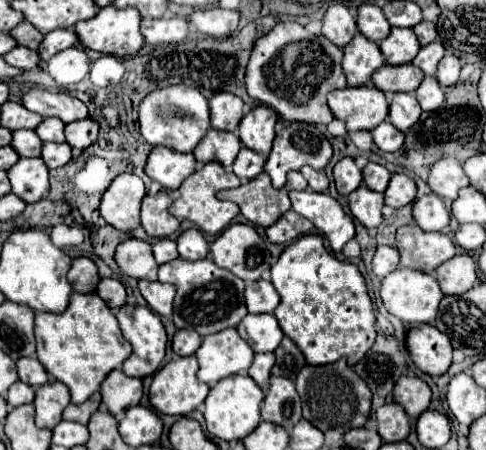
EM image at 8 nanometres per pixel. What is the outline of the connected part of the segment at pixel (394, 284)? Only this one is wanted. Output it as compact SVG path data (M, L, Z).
M398 268L394 272L390 272L384 280L382 280L382 288L380 288L380 296L382 302L386 306L386 310L400 318L404 324L432 324L436 314L438 314L438 304L444 298L436 278L432 274L426 272L418 272L418 270L410 270L410 268Z

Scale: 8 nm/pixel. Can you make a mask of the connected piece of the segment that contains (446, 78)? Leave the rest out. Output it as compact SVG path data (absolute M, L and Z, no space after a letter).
M446 54L442 58L442 62L438 64L438 72L436 72L436 78L442 86L454 86L458 82L458 76L460 76L460 62L454 54Z

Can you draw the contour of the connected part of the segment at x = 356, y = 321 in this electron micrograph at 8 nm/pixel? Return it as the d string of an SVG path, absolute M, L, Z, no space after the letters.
M318 234L298 238L280 254L278 262L272 266L272 284L280 294L280 304L274 310L280 328L302 350L308 364L322 366L346 358L348 364L354 366L372 348L376 340L376 316L364 278L356 264L340 262L334 256L330 256L324 248L324 240Z

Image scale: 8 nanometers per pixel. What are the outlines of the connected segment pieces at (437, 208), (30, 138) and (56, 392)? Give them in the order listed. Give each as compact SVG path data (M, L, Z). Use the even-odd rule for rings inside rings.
M428 194L416 200L412 214L416 224L426 232L440 232L450 224L450 214L436 194Z
M16 130L12 134L10 146L20 154L20 156L40 156L42 150L42 140L34 134L34 130Z
M48 380L46 384L36 388L36 426L38 428L54 428L62 422L62 410L70 404L68 388L58 380Z

